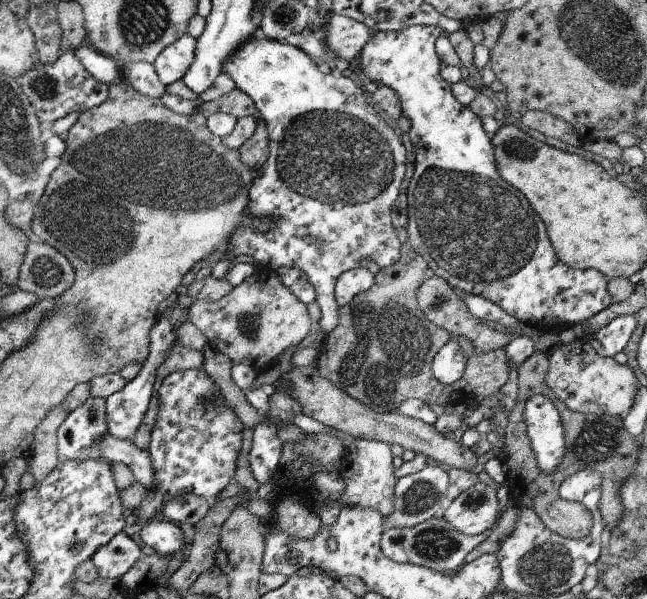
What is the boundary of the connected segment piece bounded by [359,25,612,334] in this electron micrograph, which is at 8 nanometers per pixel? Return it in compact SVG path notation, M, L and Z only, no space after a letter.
M412 25L408 28L403 28L399 31L382 31L372 30L372 38L368 40L368 44L360 50L361 62L360 68L364 75L370 79L372 83L378 86L387 86L392 88L401 103L401 116L406 117L410 121L410 129L408 136L412 140L414 147L415 161L414 173L410 180L407 194L408 204L408 242L418 254L426 261L429 274L435 274L437 277L442 277L450 286L454 287L459 292L466 294L476 294L482 296L490 302L494 302L505 313L514 316L516 320L535 326L536 329L542 332L558 332L559 334L569 325L580 324L588 321L592 316L598 314L601 310L608 308L612 304L612 296L608 294L609 279L596 269L575 269L566 266L555 253L554 247L548 238L548 233L544 221L536 214L536 211L531 207L527 198L514 186L509 185L496 168L496 158L494 158L494 145L492 136L484 130L482 121L479 116L476 116L469 106L460 105L452 94L452 85L446 82L440 74L440 58L436 54L435 42L440 36L449 36L449 33L444 32L440 26L422 26Z

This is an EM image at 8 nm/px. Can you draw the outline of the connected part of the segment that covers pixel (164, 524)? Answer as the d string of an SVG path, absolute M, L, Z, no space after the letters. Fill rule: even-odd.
M163 518L147 520L146 524L139 527L139 534L142 542L154 548L161 557L171 558L173 554L186 549L182 529Z

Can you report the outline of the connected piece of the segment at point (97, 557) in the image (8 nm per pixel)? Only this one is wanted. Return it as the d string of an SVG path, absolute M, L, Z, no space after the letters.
M120 532L106 546L100 546L89 561L96 566L101 578L121 580L141 558L142 552L138 544L126 536L126 532Z

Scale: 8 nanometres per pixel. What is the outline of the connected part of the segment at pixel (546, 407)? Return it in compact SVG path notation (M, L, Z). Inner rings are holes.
M536 395L526 402L524 420L539 470L546 474L555 473L566 450L564 425L559 410L546 396Z

